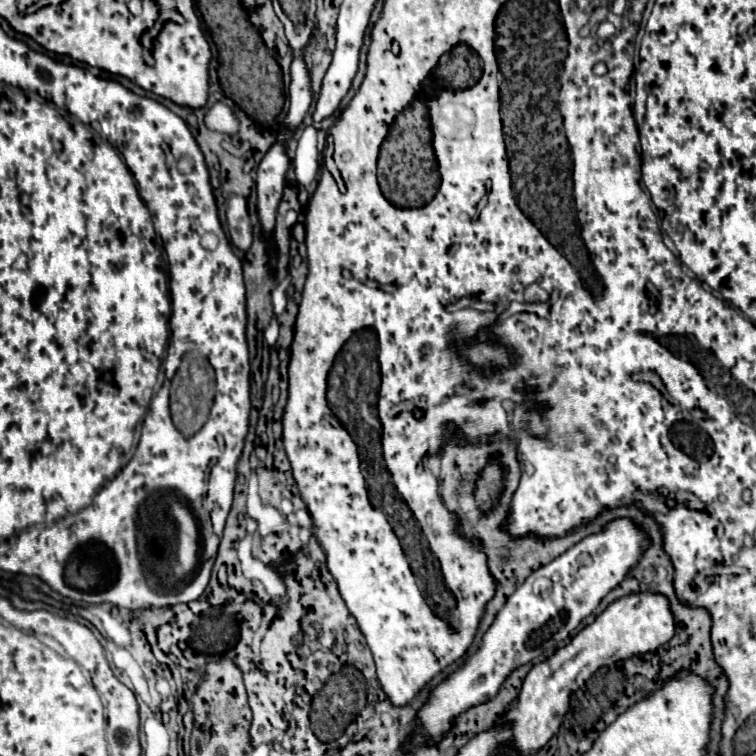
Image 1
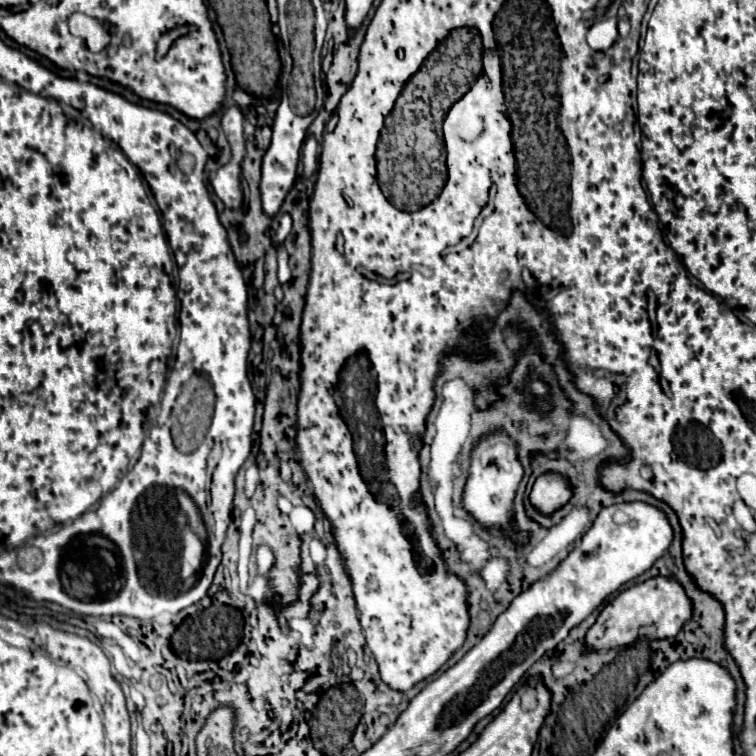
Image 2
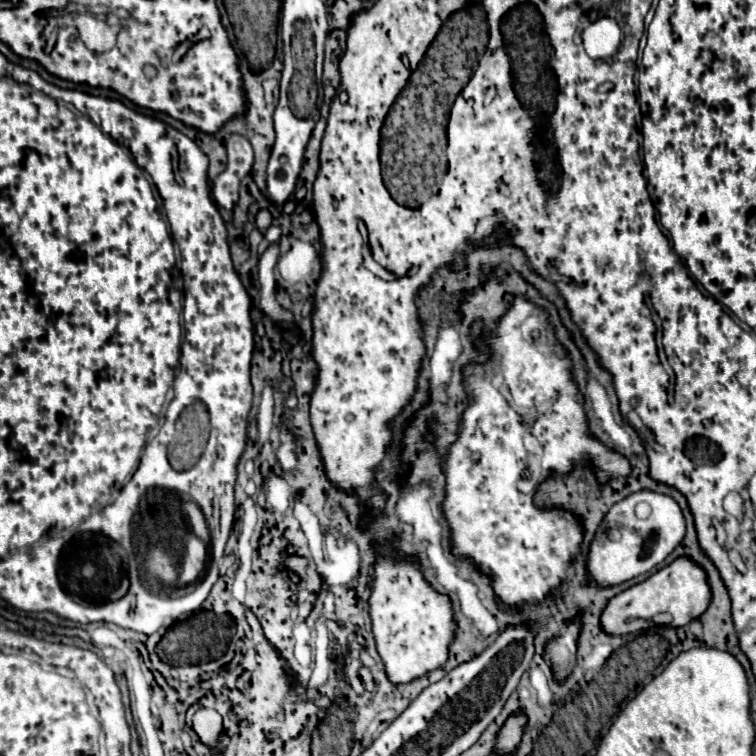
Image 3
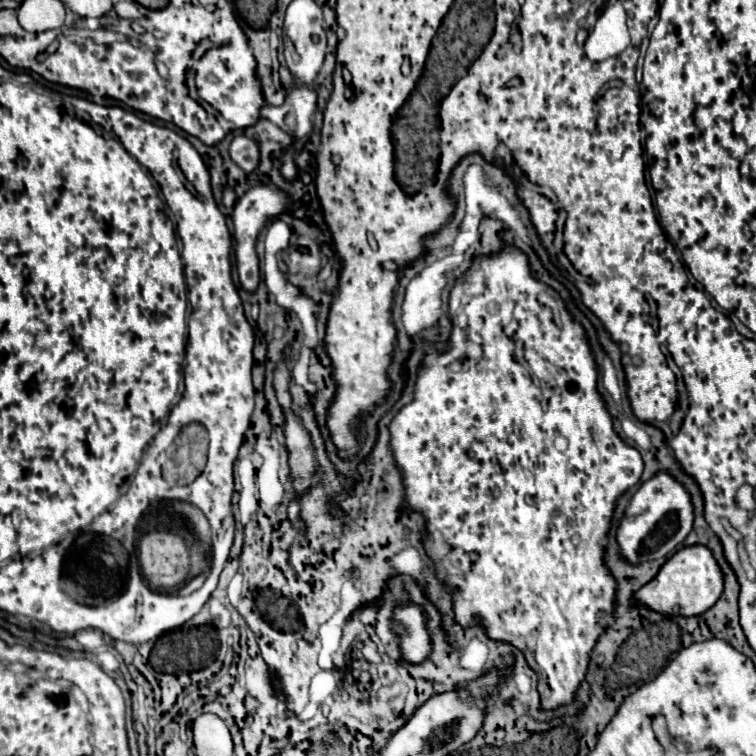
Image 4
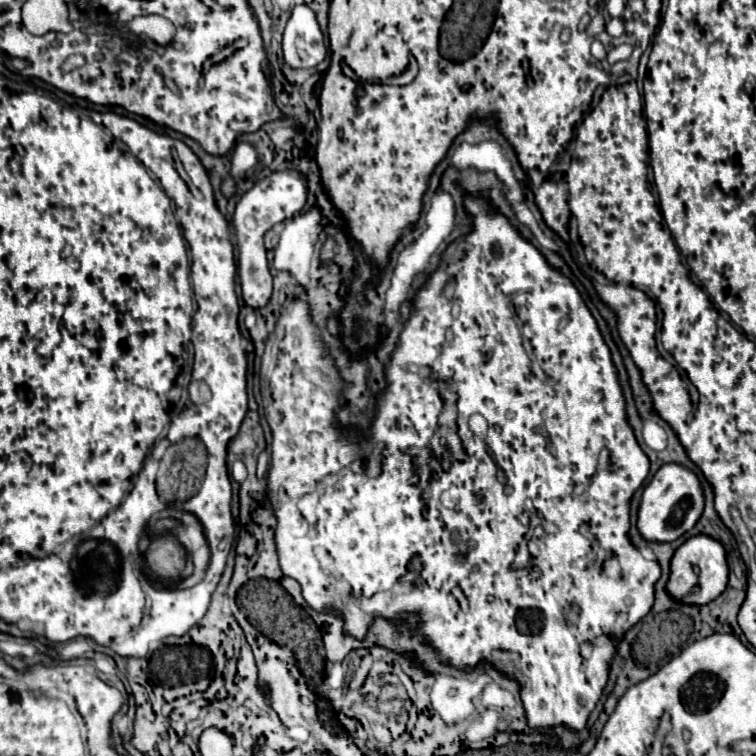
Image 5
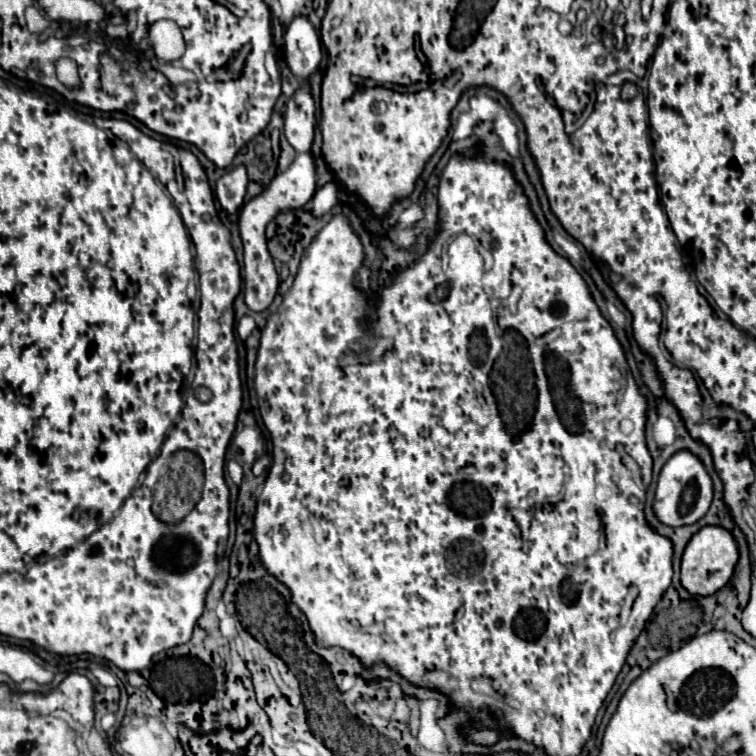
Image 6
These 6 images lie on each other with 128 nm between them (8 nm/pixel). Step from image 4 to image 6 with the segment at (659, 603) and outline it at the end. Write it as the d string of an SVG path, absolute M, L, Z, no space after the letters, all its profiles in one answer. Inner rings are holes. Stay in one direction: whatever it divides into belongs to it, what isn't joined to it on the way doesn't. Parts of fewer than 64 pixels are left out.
M704 526L692 536L692 540L688 542L688 546L684 550L682 586L694 596L696 594L698 596L714 594L716 590L720 590L722 586L728 584L738 558L740 558L740 550L736 548L736 538L732 536L730 530L726 530L722 526Z

